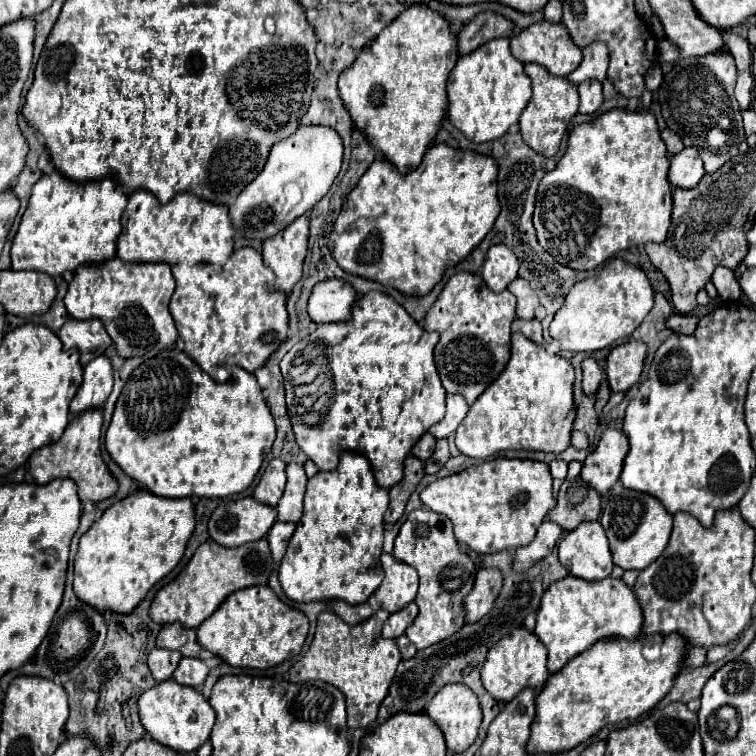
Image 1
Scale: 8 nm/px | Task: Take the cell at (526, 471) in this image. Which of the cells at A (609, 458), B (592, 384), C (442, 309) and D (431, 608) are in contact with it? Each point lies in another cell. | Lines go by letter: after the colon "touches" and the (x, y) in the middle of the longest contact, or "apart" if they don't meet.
A: apart
B: apart
C: apart
D: touches (451, 524)

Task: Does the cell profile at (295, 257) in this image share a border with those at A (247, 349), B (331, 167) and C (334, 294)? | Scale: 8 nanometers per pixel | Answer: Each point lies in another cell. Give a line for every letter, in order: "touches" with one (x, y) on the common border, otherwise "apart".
A: touches (273, 275)
B: touches (285, 227)
C: apart

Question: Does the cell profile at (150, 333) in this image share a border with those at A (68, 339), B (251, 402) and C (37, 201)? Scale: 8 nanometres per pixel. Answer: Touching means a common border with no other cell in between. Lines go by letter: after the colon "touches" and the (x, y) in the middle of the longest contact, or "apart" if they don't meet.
A: touches (100, 321)
B: touches (164, 348)
C: touches (94, 262)

